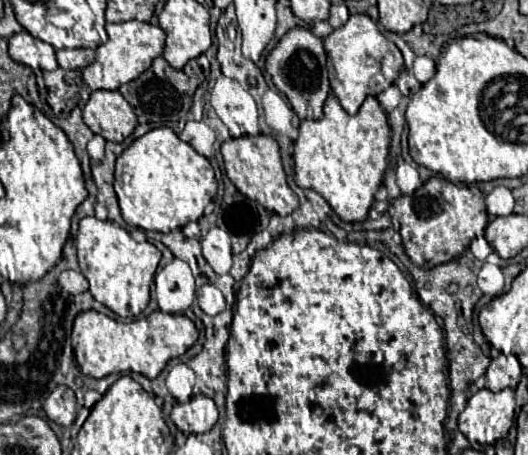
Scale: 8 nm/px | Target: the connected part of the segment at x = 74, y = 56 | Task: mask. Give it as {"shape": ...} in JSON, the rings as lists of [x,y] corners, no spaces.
{"shape":[[[90,48],[60,49],[56,50],[56,58],[58,65],[66,70],[82,70],[94,62],[96,54]]]}

